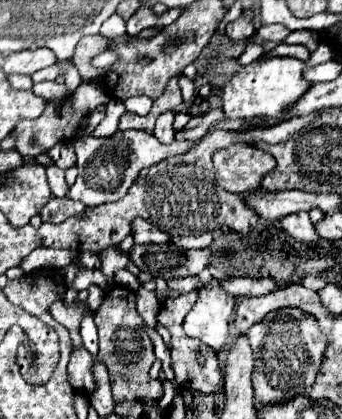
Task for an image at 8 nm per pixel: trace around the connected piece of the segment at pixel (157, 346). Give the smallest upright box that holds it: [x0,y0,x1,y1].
[143,326,180,392]

